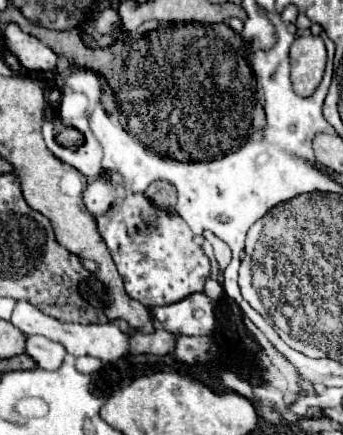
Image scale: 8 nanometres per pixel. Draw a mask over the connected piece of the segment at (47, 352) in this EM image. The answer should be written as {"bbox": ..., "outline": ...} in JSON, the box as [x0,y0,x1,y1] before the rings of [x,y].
{"bbox":[26,335,68,371],"outline":[[[40,335],[26,337],[26,353],[46,371],[56,371],[68,355],[60,343],[54,343]]]}

